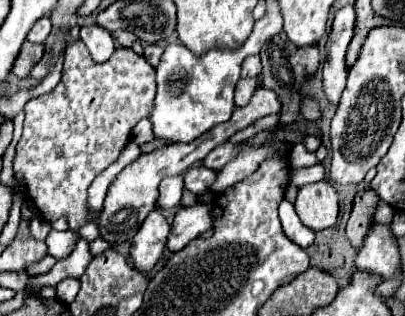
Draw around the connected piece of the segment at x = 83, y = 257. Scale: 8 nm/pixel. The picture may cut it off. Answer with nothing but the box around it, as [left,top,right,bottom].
[27,239,93,293]

